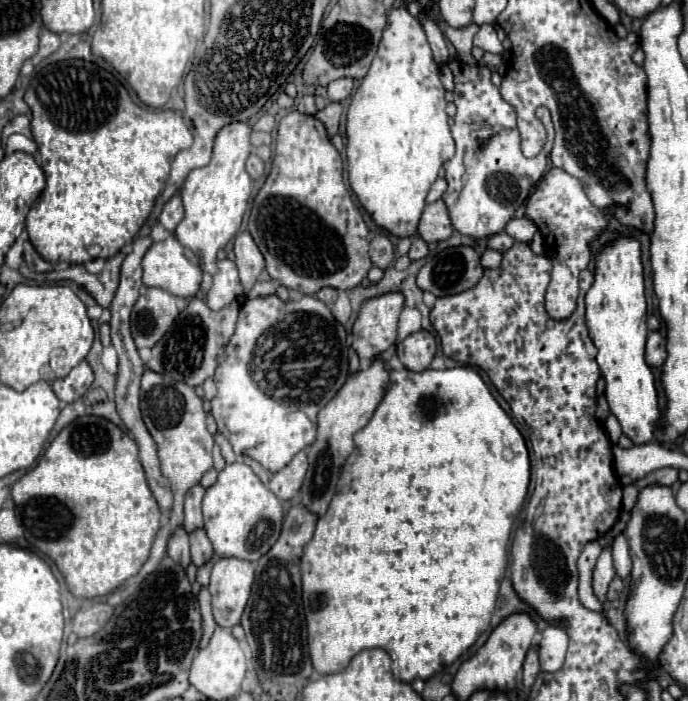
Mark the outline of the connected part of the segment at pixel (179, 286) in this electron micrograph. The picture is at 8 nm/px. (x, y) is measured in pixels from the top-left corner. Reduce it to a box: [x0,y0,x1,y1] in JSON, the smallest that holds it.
[141,236,203,298]

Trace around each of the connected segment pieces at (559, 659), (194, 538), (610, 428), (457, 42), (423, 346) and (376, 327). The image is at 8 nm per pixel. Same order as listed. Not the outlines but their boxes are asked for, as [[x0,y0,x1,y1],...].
[[539,626,569,672],[191,530,213,568],[603,414,621,444],[437,20,479,66],[397,330,437,372],[353,292,405,360]]

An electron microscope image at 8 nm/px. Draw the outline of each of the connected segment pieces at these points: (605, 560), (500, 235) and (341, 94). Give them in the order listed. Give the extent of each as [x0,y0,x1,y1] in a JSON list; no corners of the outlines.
[[593,546,615,602],[487,232,513,252],[327,80,353,102]]

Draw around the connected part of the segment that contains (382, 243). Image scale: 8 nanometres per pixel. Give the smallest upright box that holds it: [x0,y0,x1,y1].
[369,234,395,270]

